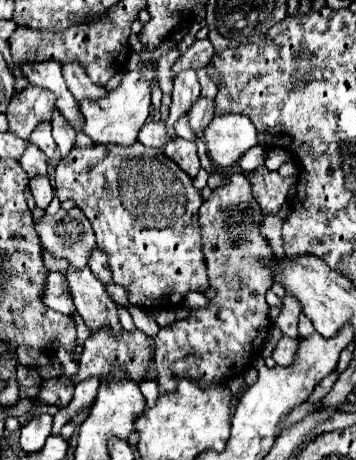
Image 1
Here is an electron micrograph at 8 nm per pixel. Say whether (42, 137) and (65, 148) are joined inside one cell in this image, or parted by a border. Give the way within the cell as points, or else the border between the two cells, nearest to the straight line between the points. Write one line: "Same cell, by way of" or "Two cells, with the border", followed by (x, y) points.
Two cells, with the border (50, 122), (52, 126), (52, 135), (55, 139), (58, 148)

